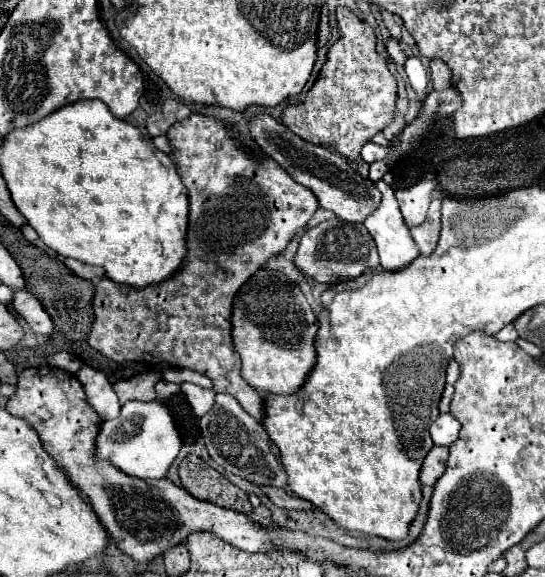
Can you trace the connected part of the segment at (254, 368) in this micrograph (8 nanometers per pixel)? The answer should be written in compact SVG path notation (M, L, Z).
M257 270L233 300L233 344L243 360L241 376L259 392L295 394L315 366L315 334L319 330L307 298L281 272Z

